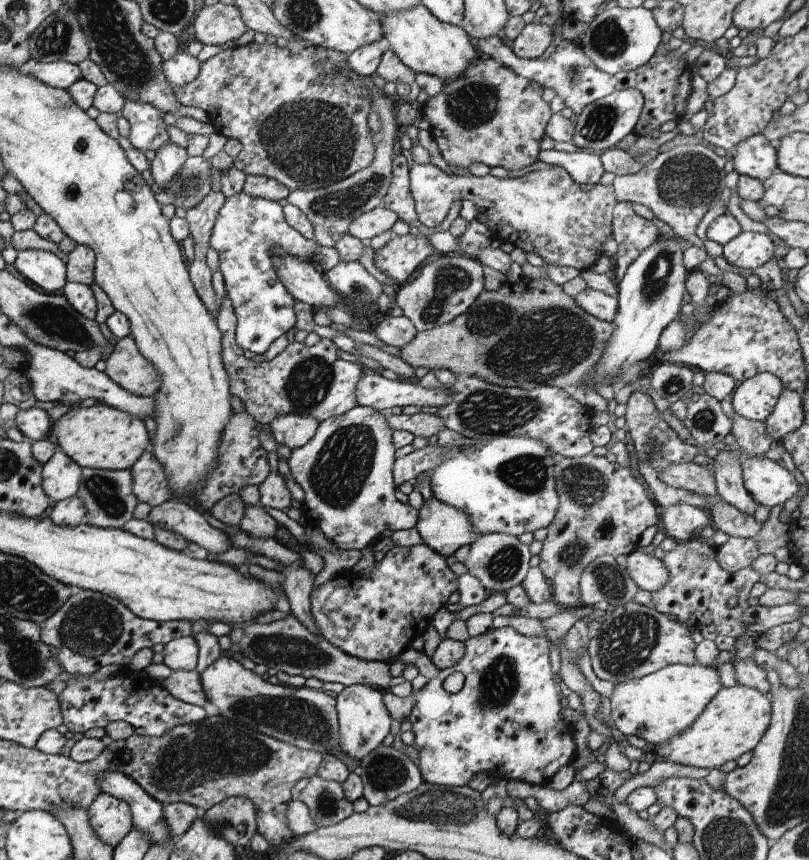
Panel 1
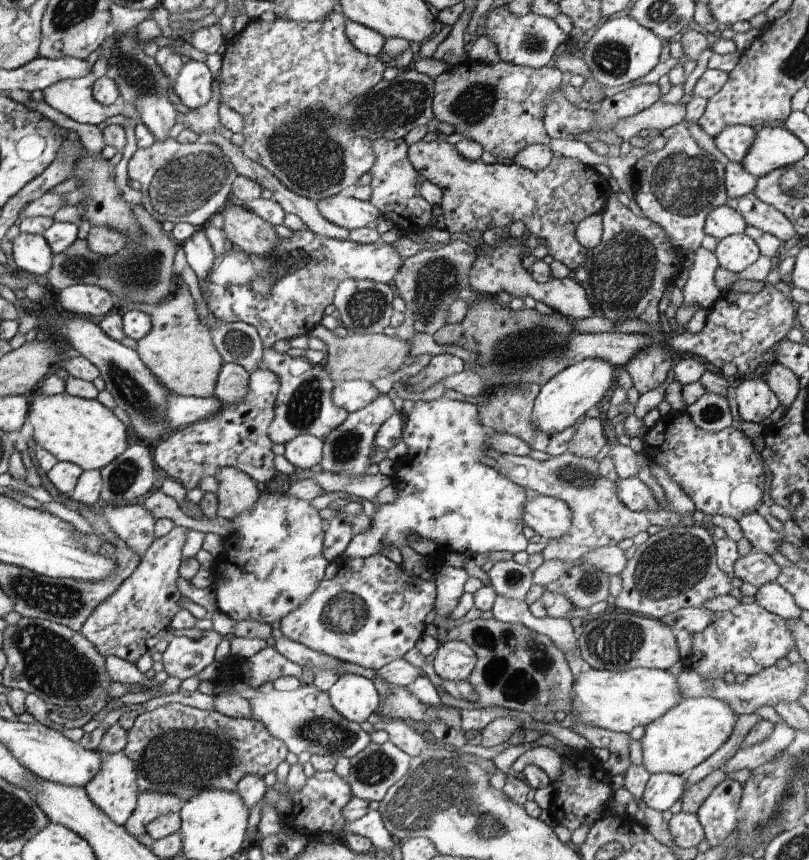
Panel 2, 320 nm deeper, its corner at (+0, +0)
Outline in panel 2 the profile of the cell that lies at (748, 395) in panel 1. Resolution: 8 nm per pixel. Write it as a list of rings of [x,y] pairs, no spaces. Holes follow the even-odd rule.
[[[748,376],[736,388],[736,402],[744,421],[762,423],[781,404],[761,376]]]

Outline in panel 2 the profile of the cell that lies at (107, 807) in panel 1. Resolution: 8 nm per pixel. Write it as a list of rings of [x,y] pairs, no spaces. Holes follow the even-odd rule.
[[[123,751],[112,752],[112,754],[99,752],[99,756],[102,756],[102,768],[94,776],[92,782],[86,786],[86,792],[89,794],[90,800],[93,800],[94,804],[102,809],[102,812],[110,817],[110,820],[114,821],[114,824],[122,826],[129,821],[130,816],[136,811],[137,800],[140,798],[137,768],[134,768],[133,760],[130,760],[130,757],[126,756]]]

